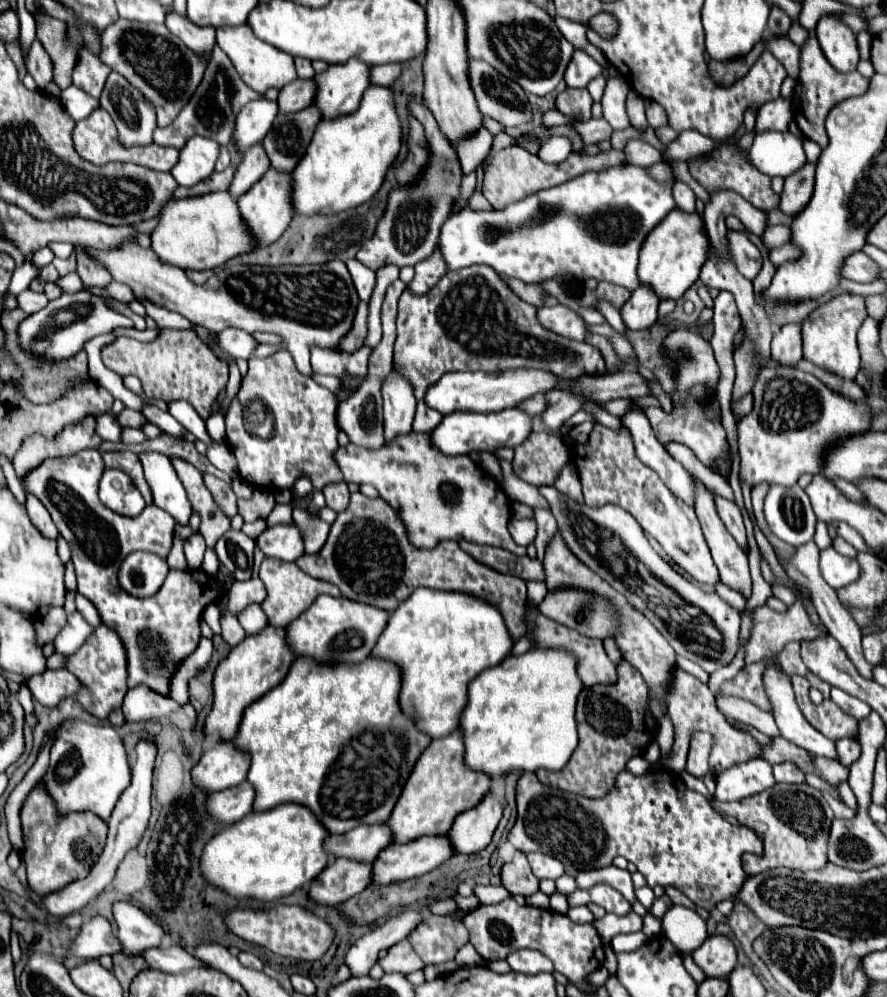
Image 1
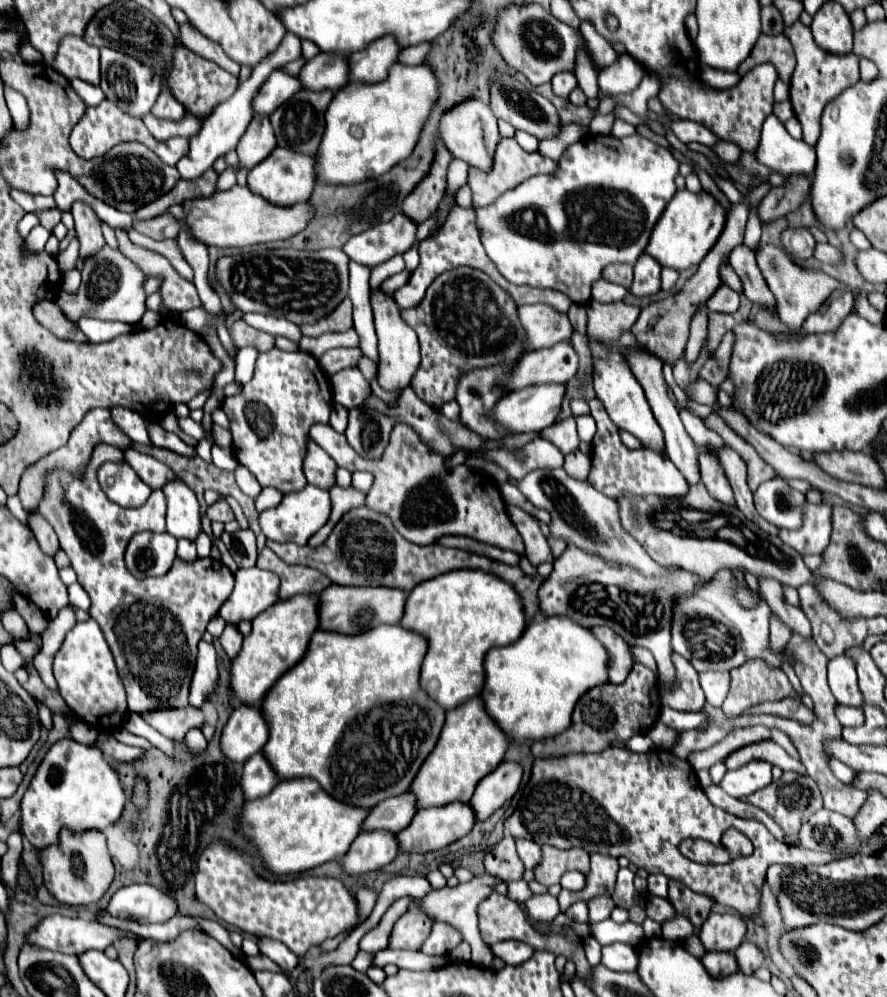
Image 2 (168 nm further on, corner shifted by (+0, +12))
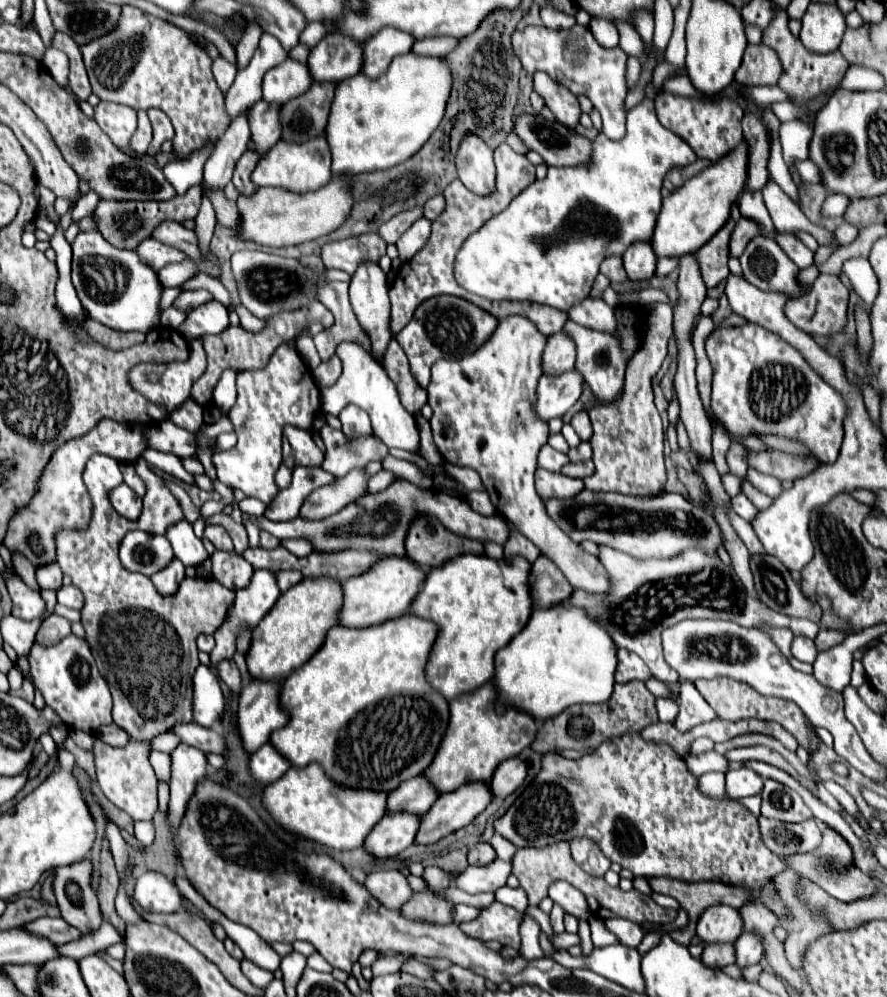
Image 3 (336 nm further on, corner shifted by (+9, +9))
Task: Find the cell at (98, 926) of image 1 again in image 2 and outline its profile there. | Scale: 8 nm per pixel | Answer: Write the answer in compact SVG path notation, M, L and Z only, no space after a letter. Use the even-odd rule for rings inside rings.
M52 914L46 916L26 938L26 942L36 942L42 948L48 950L58 950L64 954L82 954L86 950L106 950L108 946L112 946L116 940L134 940L140 942L142 936L130 932L130 930L120 930L120 928L112 928L112 926L104 926L94 918L70 918L70 916L60 916L60 914Z

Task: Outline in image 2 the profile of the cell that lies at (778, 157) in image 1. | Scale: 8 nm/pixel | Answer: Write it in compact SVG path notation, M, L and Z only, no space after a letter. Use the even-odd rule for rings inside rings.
M770 114L764 120L760 142L754 156L760 164L780 172L782 176L788 176L788 174L810 176L816 164L814 146L806 144L804 140L792 138L784 128L784 124L774 114Z

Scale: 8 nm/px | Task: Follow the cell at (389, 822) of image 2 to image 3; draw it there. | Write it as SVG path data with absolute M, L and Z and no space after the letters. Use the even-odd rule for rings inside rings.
M421 775L405 781L405 785L399 785L389 793L387 799L387 811L391 809L405 809L407 813L427 813L431 805L437 801L439 791L431 785L431 781Z

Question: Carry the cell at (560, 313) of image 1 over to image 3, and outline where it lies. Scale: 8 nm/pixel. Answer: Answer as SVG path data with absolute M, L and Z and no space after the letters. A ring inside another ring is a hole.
M521 315L499 321L493 335L471 355L457 361L439 359L431 367L427 403L433 409L429 421L433 441L445 461L475 469L495 505L497 515L523 533L549 557L567 581L585 593L607 595L609 575L601 561L571 541L545 513L545 503L535 491L535 469L541 445L549 439L549 425L533 411L537 381L543 375L541 355L547 337L537 333Z

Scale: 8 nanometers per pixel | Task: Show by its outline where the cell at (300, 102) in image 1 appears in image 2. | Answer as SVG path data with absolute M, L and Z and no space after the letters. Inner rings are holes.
M320 52L312 60L308 60L300 74L296 76L304 90L340 90L346 84L346 56L344 54L326 54Z

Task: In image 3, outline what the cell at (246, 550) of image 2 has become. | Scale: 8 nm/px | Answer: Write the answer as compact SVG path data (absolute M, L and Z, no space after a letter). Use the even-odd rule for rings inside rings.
M213 553L211 555L211 577L221 583L223 587L237 591L237 589L245 589L251 581L253 569L249 563L245 563L245 559L241 559L239 555L229 555L229 553Z

